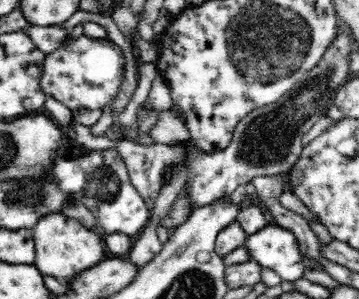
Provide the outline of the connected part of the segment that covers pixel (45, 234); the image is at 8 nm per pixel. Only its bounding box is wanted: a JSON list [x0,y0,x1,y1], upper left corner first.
[31,212,109,283]

